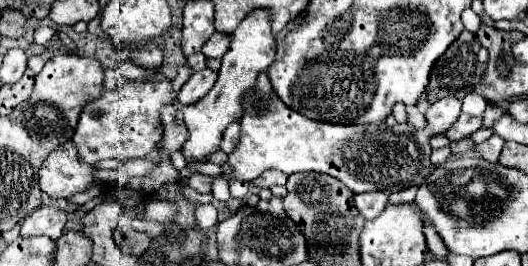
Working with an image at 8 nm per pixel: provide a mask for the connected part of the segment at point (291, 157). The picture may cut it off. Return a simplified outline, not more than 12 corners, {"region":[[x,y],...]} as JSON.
{"region":[[260,73],[226,181],[316,171],[352,193],[422,185],[430,137],[462,101],[410,123],[332,125],[288,109]]}

